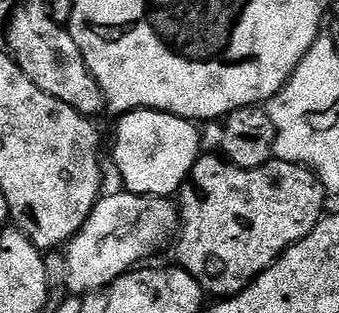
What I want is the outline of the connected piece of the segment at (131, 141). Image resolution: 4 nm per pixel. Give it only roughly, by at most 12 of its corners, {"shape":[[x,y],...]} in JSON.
{"shape":[[130,110],[115,130],[128,194],[171,198],[201,157],[200,127]]}

